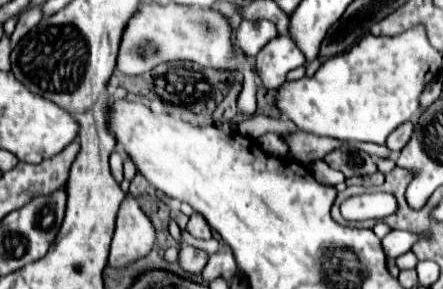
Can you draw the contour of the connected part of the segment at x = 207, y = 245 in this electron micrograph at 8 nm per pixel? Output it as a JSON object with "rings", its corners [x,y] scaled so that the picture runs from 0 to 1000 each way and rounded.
{"rings":[[[415,803],[415,837],[420,844],[429,844],[429,851],[438,851],[438,858],[451,858],[451,865],[460,865],[470,886],[479,886],[479,879],[488,879],[492,865],[497,865],[497,844],[492,844],[492,830],[442,830],[442,824],[433,824],[429,810],[420,810]]]}

